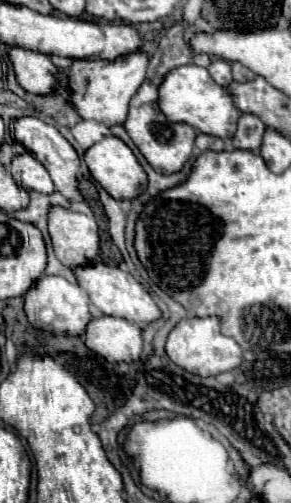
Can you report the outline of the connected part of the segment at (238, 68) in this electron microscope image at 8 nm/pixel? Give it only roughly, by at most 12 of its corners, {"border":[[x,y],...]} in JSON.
{"border":[[231,63],[237,83],[253,81],[257,77],[249,67]]}

